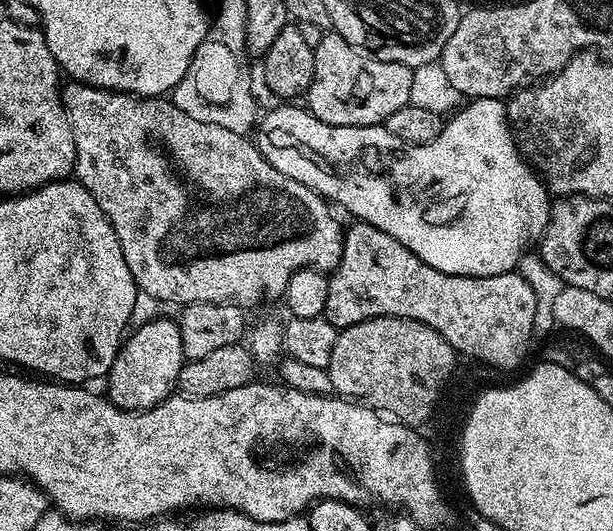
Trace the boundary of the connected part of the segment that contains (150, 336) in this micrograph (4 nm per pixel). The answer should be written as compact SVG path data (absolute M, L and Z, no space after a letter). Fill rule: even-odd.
M160 316L144 326L136 326L126 335L125 341L119 348L119 354L113 360L111 373L106 375L106 397L119 410L148 410L172 397L176 389L179 373L184 364L183 349L181 348L181 332L179 323L174 317Z

